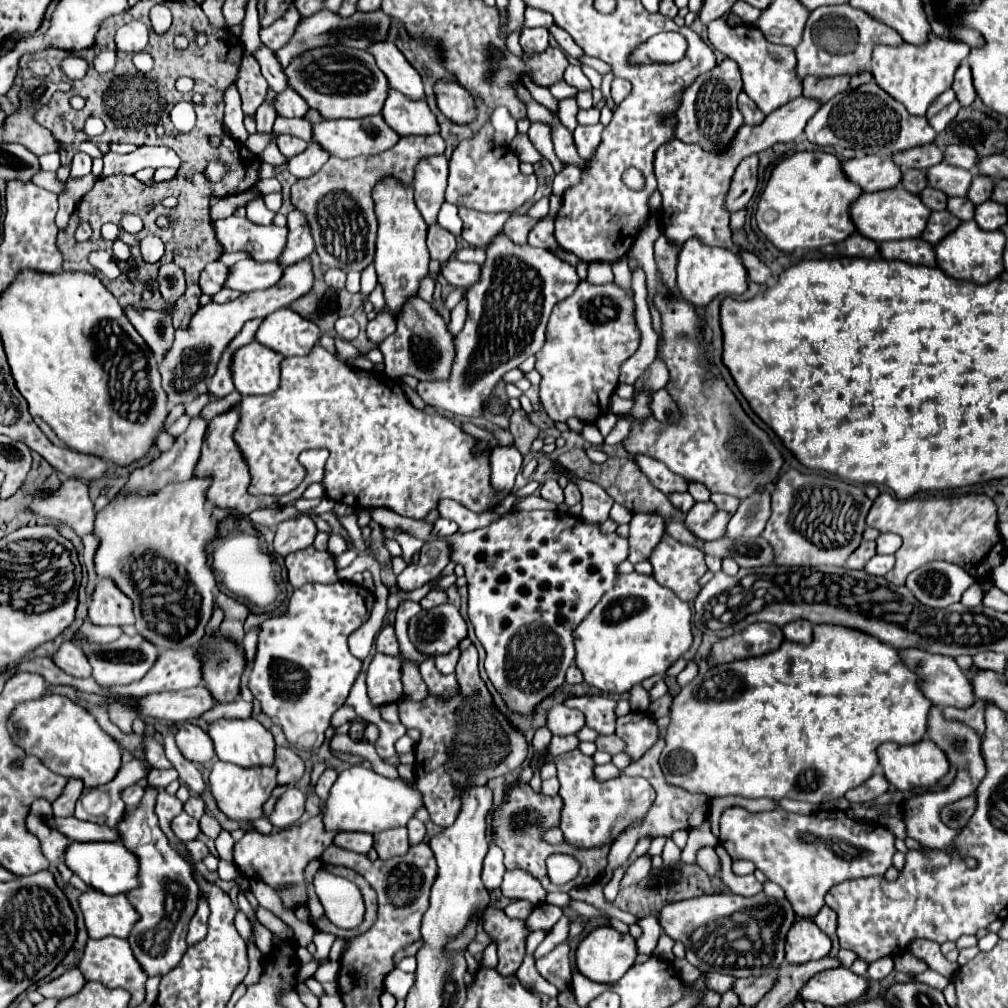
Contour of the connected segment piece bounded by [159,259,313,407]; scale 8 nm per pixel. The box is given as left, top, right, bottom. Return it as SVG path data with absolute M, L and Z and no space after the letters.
M307 259L307 261L295 263L293 267L285 267L281 281L271 289L243 293L235 301L229 301L223 305L207 303L199 307L195 315L191 317L187 329L175 329L173 345L167 349L167 353L159 361L161 385L167 393L167 405L169 407L179 405L179 403L185 405L185 403L195 401L199 395L207 393L209 381L217 371L223 351L229 347L235 335L243 329L243 325L251 319L265 319L269 313L275 313L287 307L289 303L293 303L293 299L305 295L309 287L313 287L313 273L311 273L311 263Z

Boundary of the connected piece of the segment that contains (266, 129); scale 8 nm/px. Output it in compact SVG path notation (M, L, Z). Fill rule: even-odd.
M269 89L265 103L257 109L257 133L271 133L271 127L273 127L273 121L275 121L275 111L273 111L273 105L271 105L273 95L275 95L275 91Z

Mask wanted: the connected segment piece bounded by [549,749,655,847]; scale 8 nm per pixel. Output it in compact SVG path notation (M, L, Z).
M573 749L559 757L549 757L557 765L557 777L561 781L559 795L563 799L561 813L561 831L565 841L577 847L599 847L617 839L621 831L635 821L641 821L651 803L655 801L655 791L643 777L615 777L611 781L599 783L593 777L593 759L583 755L579 749Z

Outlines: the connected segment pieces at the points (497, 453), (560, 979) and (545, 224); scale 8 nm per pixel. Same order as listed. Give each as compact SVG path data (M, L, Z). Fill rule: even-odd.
M517 445L495 447L489 457L491 463L491 487L495 491L511 491L515 485L515 475L521 471L523 455Z
M563 941L549 955L545 955L537 961L537 971L549 983L553 983L559 991L569 991L569 985L571 985L571 957L569 957L569 951L571 951L569 941Z
M551 195L551 211L547 217L543 217L529 233L529 245L533 247L541 247L541 249L549 249L549 251L557 251L557 239L553 235L553 219L557 215L557 207L559 207L559 199L555 195Z

